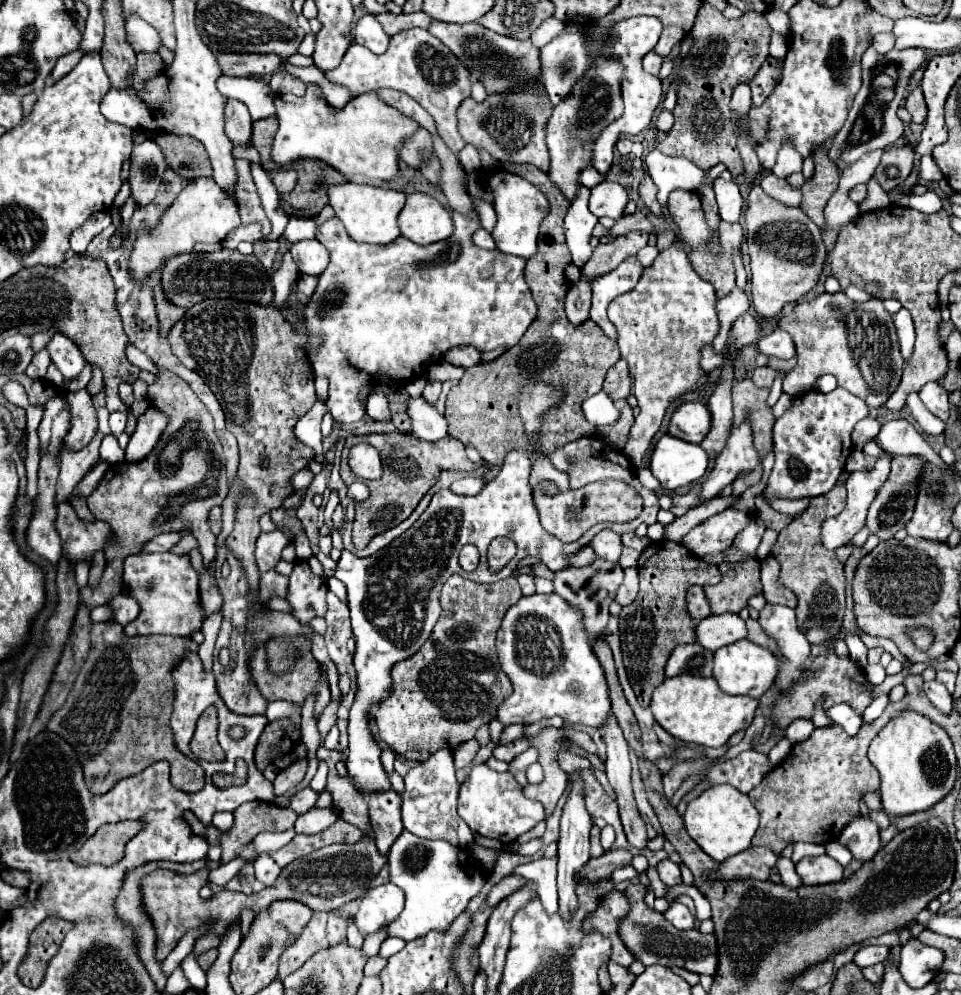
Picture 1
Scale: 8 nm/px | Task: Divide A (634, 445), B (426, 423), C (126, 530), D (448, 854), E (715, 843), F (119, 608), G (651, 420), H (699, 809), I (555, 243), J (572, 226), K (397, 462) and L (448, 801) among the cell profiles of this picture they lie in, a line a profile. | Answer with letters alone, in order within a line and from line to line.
A G
B
C
D
E H
F
I
J
K
L

